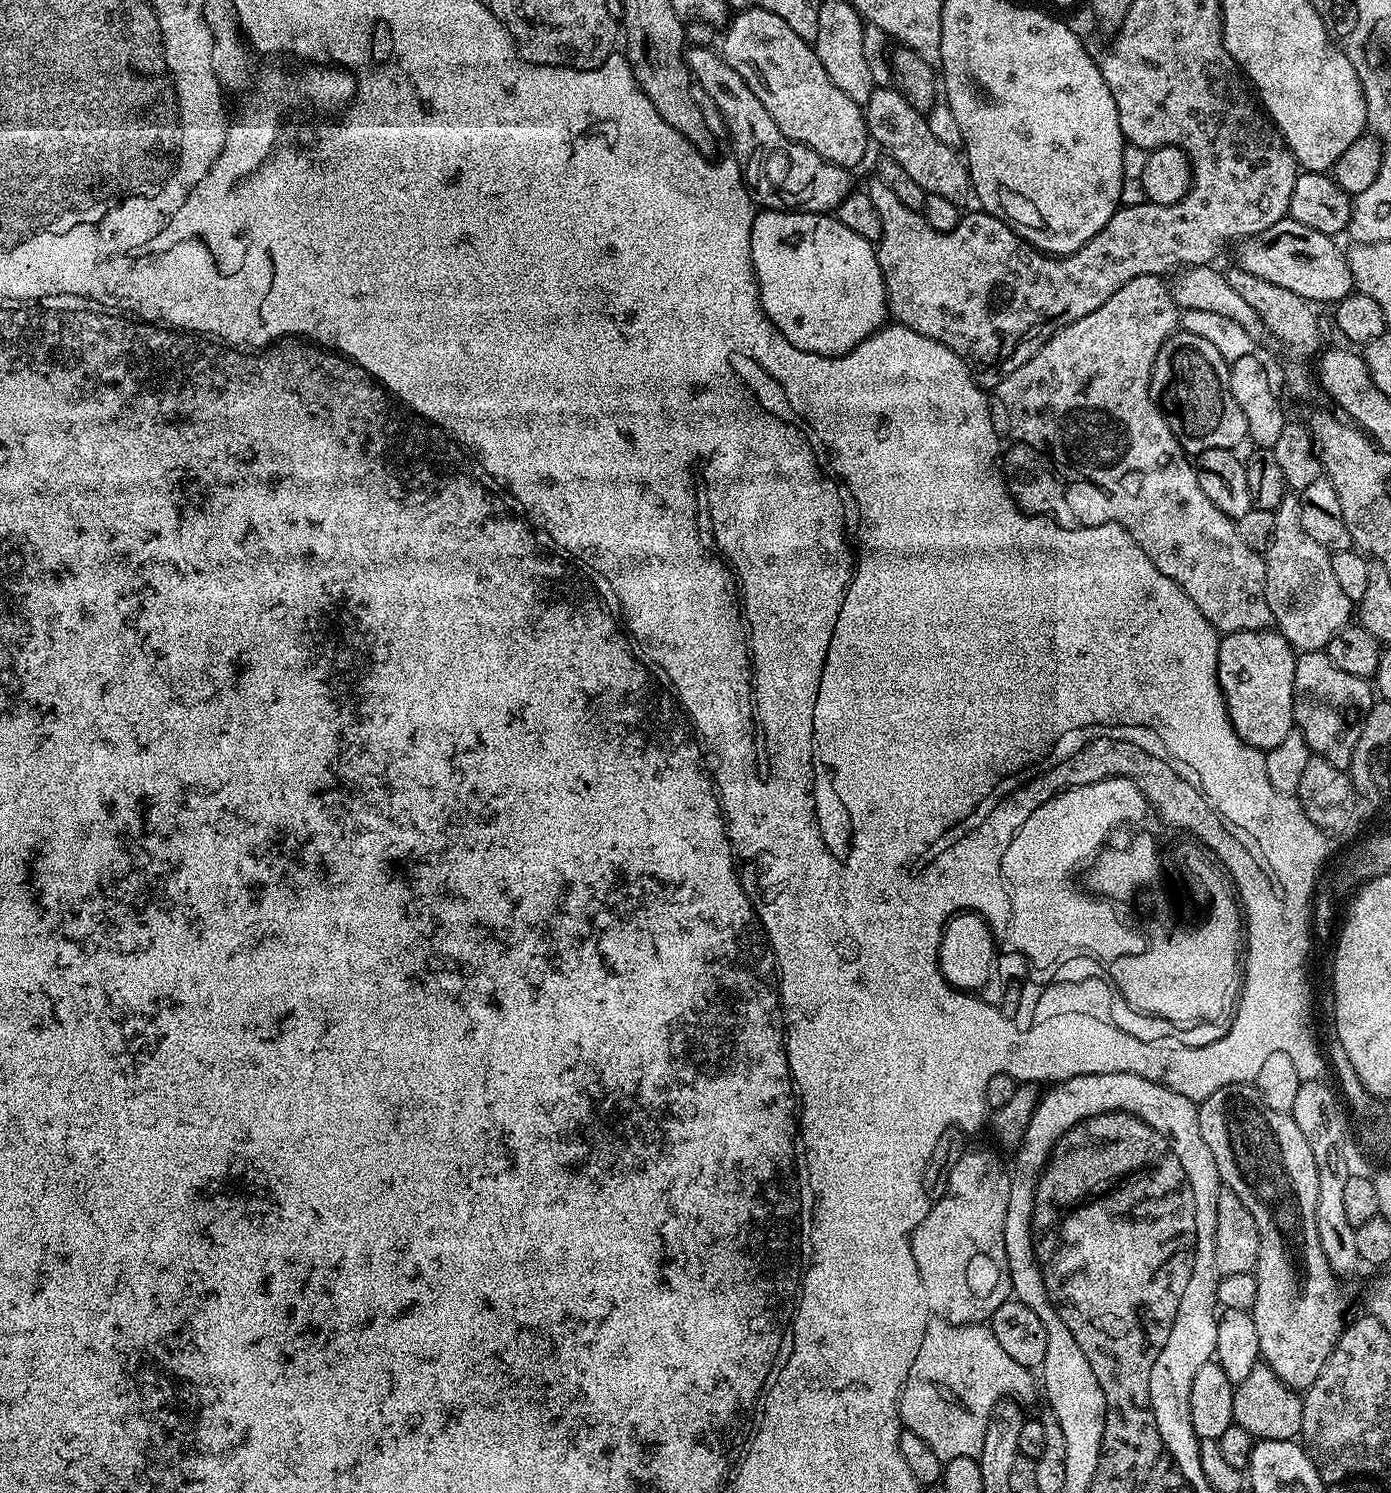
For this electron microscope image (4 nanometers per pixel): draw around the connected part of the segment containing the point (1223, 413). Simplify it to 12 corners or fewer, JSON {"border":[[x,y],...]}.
{"border":[[1173,332],[1152,398],[1189,454],[1245,443],[1229,361]]}

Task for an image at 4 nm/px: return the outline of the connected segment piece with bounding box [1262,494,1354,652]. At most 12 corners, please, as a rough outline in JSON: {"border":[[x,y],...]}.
{"border":[[1272,512],[1264,549],[1275,627],[1300,652],[1327,649],[1354,616],[1331,555]]}

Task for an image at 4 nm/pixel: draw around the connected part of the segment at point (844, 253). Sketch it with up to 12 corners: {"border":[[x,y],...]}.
{"border":[[764,210],[752,265],[798,350],[845,356],[889,319],[873,241]]}

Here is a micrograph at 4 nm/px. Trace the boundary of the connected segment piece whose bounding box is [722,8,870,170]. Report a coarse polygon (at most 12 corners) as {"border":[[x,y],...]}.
{"border":[[737,11],[724,61],[786,138],[849,170],[863,107],[778,14]]}

